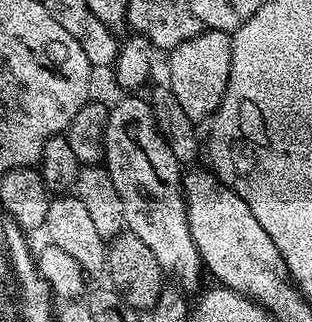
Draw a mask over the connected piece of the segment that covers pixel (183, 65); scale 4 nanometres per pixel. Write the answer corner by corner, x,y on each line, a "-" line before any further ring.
203,32
194,38
186,38
178,46
174,46
167,53
168,77
166,83
174,90
174,98
182,105
186,118
194,122
207,121
218,110
222,98
226,94
226,86
230,82
230,62
232,61
232,37
226,32

